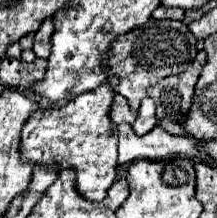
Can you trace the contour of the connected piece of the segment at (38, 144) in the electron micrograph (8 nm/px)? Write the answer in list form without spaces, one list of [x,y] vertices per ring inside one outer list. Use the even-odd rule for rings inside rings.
[[[116,77],[108,79],[106,85],[100,85],[94,91],[88,91],[62,107],[50,107],[46,97],[28,93],[36,101],[38,109],[28,117],[20,133],[20,159],[24,163],[34,163],[54,171],[74,169],[76,171],[76,191],[88,201],[102,201],[108,187],[116,179],[116,157],[118,141],[116,127],[108,117],[116,87]]]

